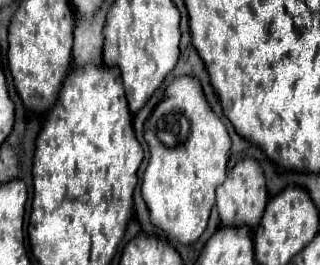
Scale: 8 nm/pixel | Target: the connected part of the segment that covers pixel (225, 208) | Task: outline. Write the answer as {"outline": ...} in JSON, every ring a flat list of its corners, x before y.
{"outline":[[243,159,239,161,229,173,225,183,217,189,217,209,221,215,223,225,247,225,255,229,259,225,259,219,263,217,267,205,267,187,265,187,265,175,257,159]]}

